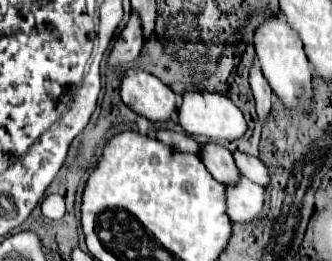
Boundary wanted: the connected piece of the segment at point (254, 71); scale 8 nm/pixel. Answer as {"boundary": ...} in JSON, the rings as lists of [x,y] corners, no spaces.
{"boundary":[[[252,63],[252,67],[250,67],[250,87],[252,87],[254,99],[256,99],[258,115],[264,121],[272,109],[272,89],[270,89],[268,81],[264,79],[264,75],[256,63]]]}

